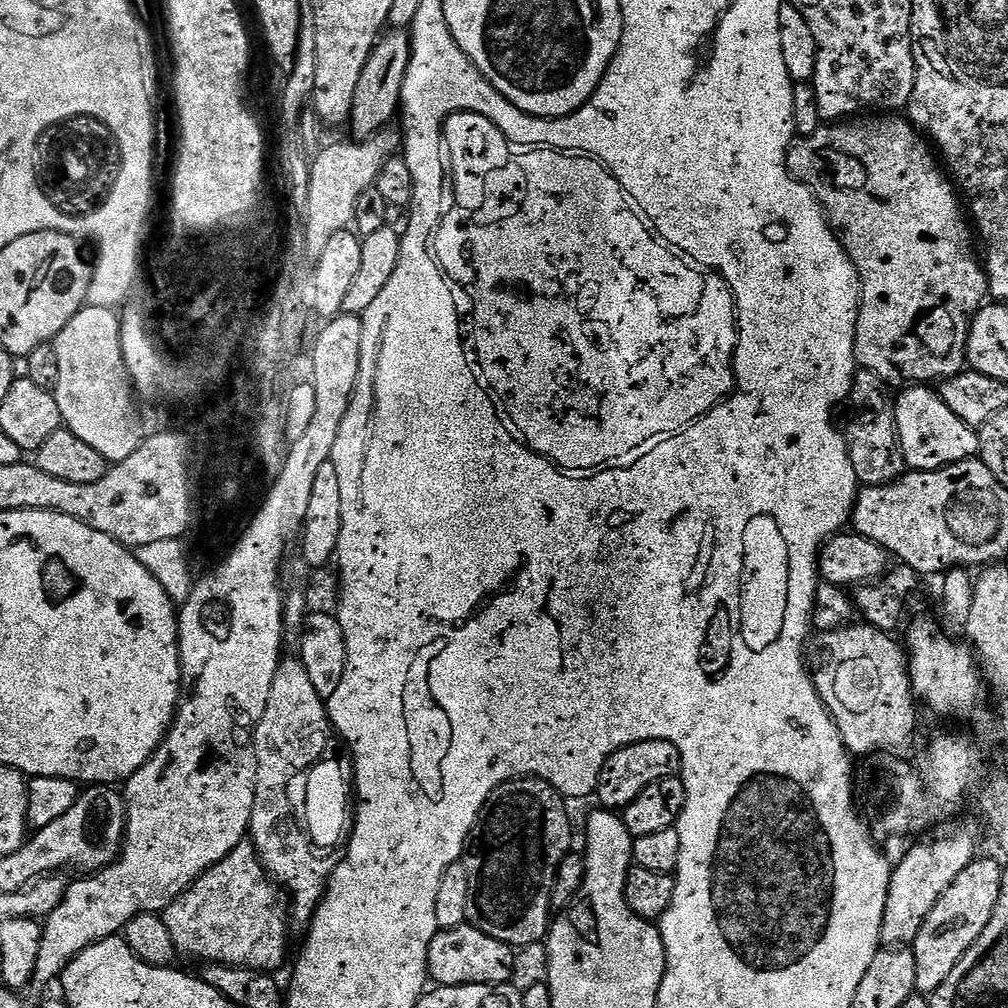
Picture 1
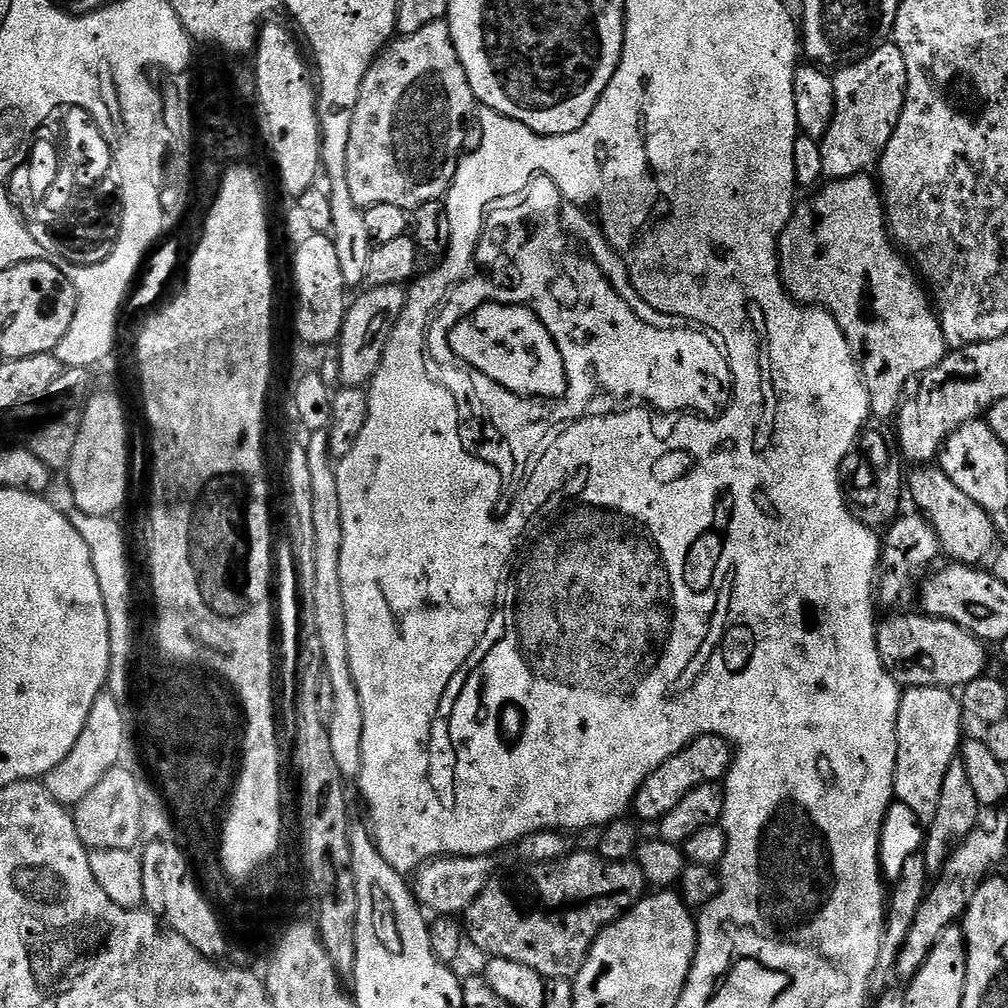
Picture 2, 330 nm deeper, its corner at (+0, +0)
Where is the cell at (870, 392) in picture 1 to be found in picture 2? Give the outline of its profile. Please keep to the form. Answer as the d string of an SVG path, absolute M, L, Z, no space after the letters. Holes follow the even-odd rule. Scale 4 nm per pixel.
M916 466L906 476L906 492L916 503L915 511L936 531L943 555L957 564L983 565L983 560L997 551L996 524L993 513L982 510L974 498L966 498L939 466Z

